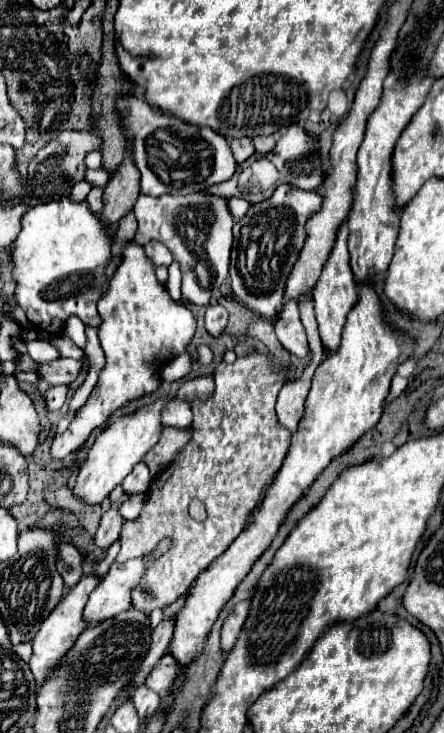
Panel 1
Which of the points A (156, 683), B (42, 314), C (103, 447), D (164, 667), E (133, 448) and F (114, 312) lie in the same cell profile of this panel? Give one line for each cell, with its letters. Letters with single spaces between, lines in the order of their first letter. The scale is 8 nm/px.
A D
B
C E
F

